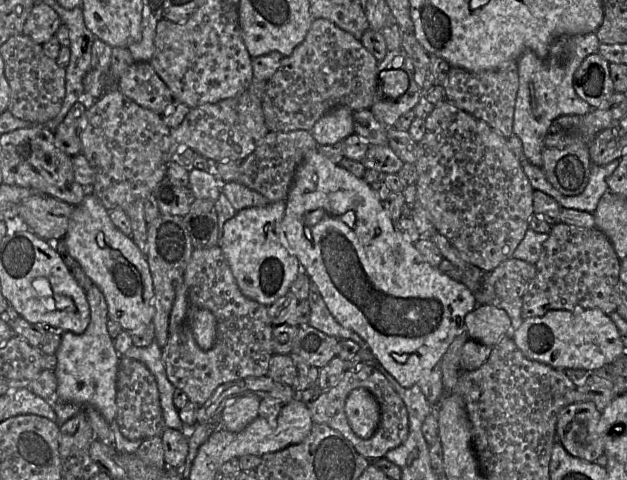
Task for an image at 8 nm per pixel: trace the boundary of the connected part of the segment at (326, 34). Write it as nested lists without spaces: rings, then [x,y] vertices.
[[[314,19],[303,42],[290,56],[283,58],[279,69],[267,81],[262,110],[268,130],[270,132],[310,131],[325,113],[335,107],[346,106],[353,111],[370,109],[378,86],[378,63],[379,61],[362,42],[351,33],[339,28],[328,19]]]

